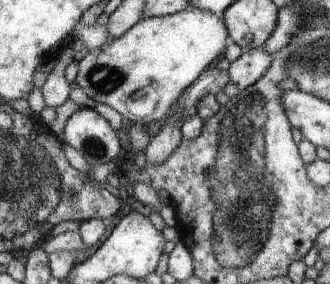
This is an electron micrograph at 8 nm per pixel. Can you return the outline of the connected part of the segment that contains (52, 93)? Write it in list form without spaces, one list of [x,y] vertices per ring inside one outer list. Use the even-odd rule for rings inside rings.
[[[68,47],[59,52],[59,57],[53,60],[53,66],[49,66],[51,73],[40,91],[44,98],[45,106],[59,107],[70,97],[73,85],[65,78],[65,71],[74,61],[74,51]]]

